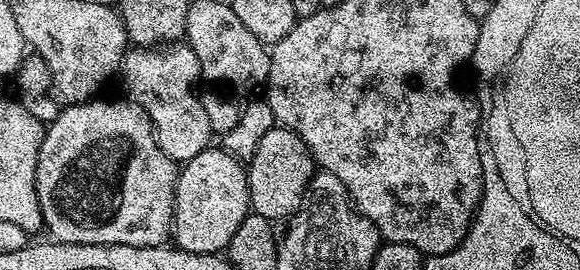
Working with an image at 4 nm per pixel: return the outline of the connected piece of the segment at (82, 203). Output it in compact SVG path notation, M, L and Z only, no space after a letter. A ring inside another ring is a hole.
M91 98L81 102L70 102L59 111L51 124L45 125L42 134L42 145L38 151L36 162L36 194L40 198L42 223L45 231L51 232L53 239L59 244L123 244L137 248L160 248L171 239L174 227L174 191L178 185L179 165L158 145L154 134L154 126L146 116L144 109L135 104L133 99L98 100Z

